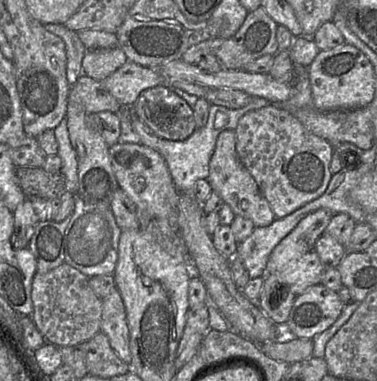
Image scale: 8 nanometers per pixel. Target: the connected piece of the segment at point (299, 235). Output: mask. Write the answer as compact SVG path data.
M324 209L309 213L304 217L271 252L264 279L265 276L275 276L279 281L286 284L296 296L311 286L320 284L326 267L318 256L316 243L325 232L332 217L333 215Z

